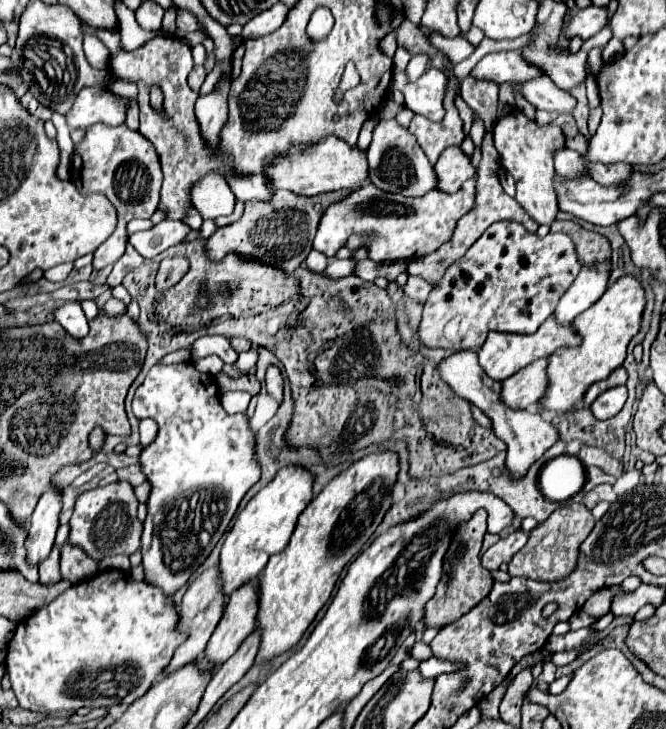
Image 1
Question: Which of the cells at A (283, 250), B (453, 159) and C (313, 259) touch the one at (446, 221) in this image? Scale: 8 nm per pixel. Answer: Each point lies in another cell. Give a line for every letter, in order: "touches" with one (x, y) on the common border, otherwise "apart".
A: touches (322, 214)
B: touches (457, 189)
C: touches (321, 252)

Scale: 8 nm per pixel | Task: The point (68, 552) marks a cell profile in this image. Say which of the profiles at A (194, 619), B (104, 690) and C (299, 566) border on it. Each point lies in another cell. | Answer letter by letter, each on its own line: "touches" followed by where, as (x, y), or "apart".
A: apart
B: touches (85, 579)
C: apart

